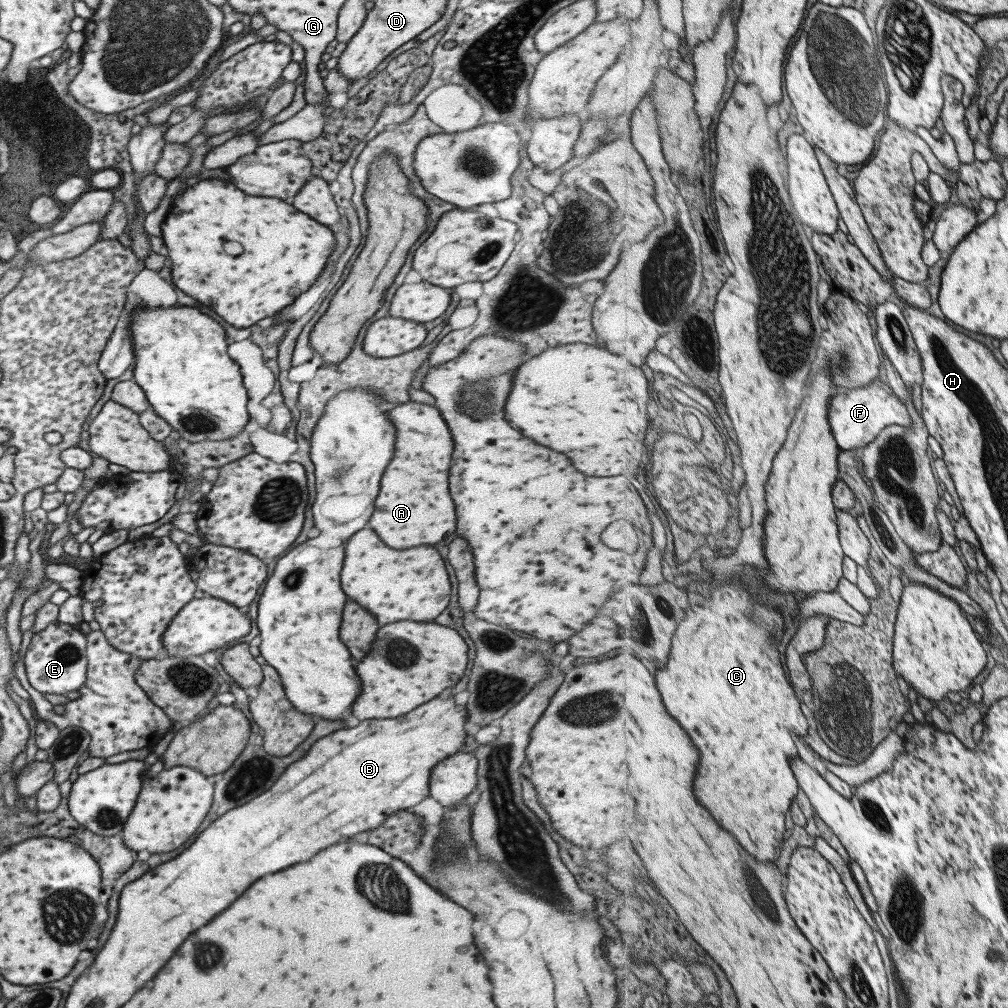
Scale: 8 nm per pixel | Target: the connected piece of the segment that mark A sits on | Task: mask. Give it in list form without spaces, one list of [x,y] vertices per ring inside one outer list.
[[[411,400],[393,404],[387,416],[397,430],[395,452],[381,476],[381,488],[375,498],[369,526],[385,546],[395,550],[441,542],[445,534],[455,530],[455,512],[447,490],[449,460],[453,452],[448,426],[435,407]]]

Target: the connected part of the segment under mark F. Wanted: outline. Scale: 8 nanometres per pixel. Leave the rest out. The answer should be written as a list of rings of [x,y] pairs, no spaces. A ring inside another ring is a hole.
[[[883,377],[876,378],[867,387],[837,394],[832,399],[829,420],[832,425],[833,436],[843,451],[865,448],[872,444],[888,426],[911,426],[913,424],[908,407],[893,394],[891,386]]]

